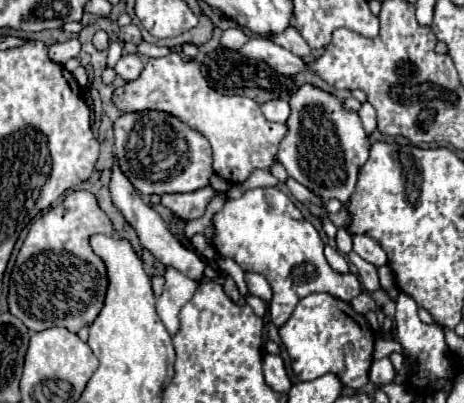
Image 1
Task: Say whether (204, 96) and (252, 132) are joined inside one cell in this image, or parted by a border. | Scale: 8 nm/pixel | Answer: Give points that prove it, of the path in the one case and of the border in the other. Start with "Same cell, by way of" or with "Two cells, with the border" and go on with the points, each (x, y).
Same cell, by way of (228, 120)

